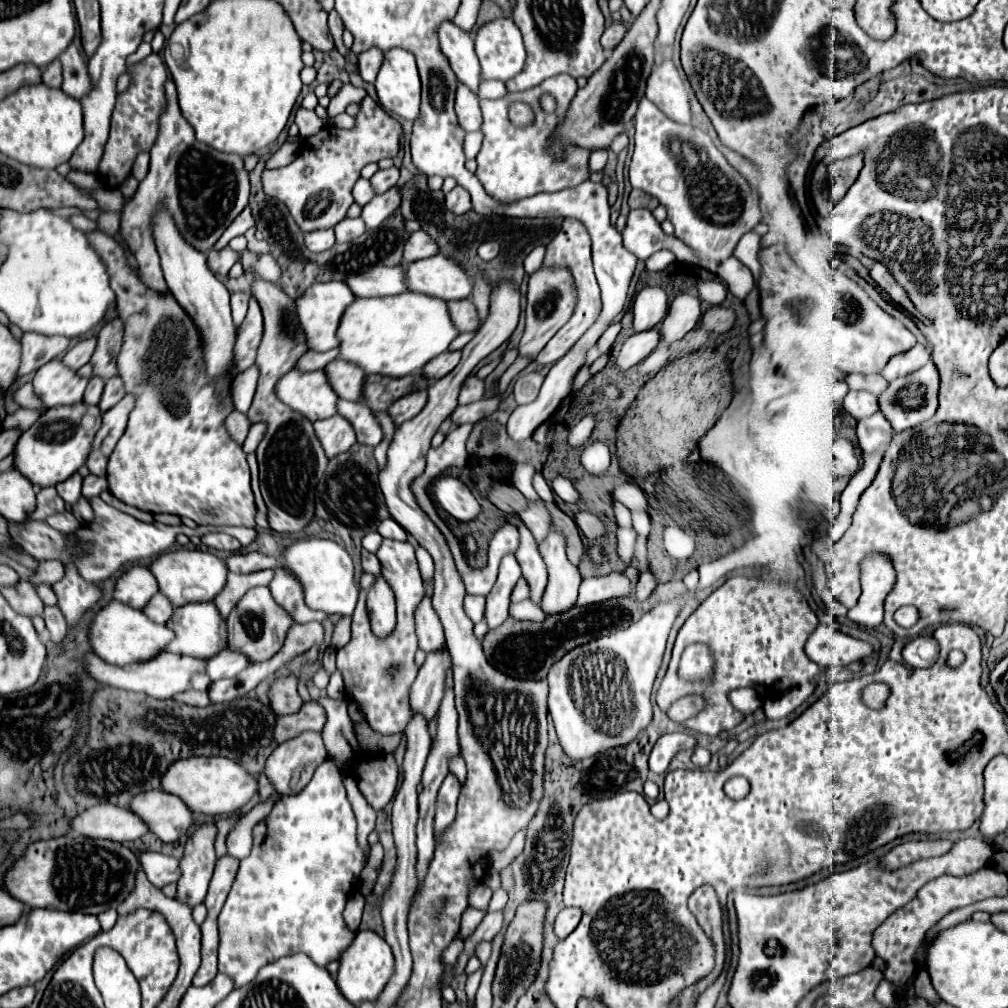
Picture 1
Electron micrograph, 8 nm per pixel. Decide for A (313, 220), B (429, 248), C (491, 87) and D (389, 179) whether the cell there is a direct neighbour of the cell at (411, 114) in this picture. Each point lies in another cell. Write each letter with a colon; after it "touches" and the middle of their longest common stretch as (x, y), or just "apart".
A: touches (387, 111)
B: apart
C: apart
D: apart

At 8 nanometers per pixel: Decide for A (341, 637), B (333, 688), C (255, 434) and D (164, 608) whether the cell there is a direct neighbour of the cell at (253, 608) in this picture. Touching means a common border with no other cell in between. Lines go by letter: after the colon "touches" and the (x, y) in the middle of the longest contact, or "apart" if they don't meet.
A: apart
B: apart
C: apart
D: apart

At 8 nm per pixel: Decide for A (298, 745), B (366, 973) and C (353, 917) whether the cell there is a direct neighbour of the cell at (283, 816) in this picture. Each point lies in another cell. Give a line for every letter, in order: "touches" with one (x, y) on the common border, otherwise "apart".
A: touches (301, 789)
B: touches (347, 947)
C: touches (345, 909)

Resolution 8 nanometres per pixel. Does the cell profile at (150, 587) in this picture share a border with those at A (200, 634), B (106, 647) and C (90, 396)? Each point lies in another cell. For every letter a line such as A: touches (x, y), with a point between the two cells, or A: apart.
A: apart
B: touches (128, 604)
C: apart

